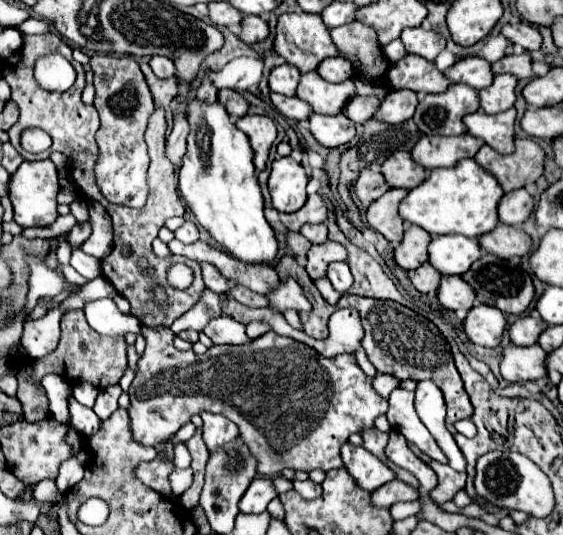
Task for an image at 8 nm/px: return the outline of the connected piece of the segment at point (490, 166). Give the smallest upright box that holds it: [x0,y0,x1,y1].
[475,138,545,192]

